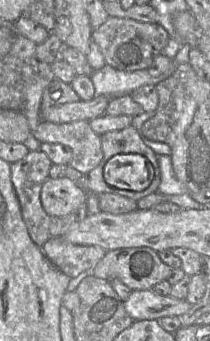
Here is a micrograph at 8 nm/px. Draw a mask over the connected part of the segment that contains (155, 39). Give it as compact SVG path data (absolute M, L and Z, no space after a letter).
M108 17L92 32L92 41L98 46L105 63L127 72L147 70L169 40L169 34L160 24L138 22L128 18Z

